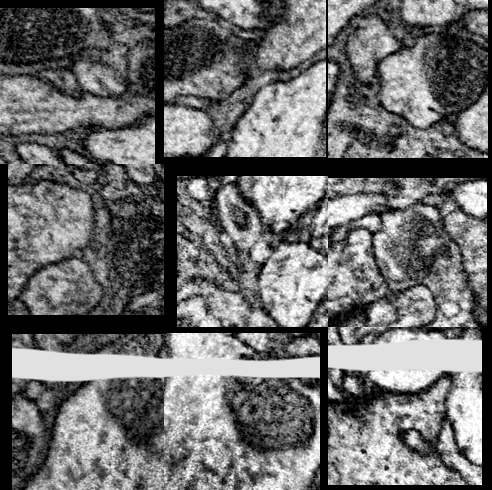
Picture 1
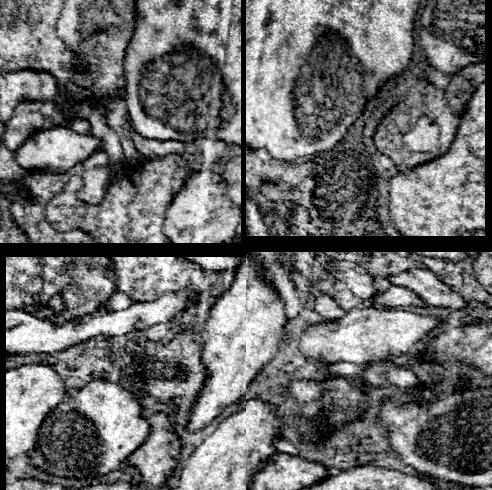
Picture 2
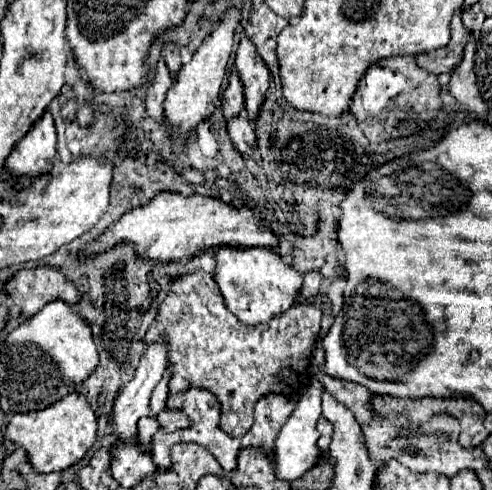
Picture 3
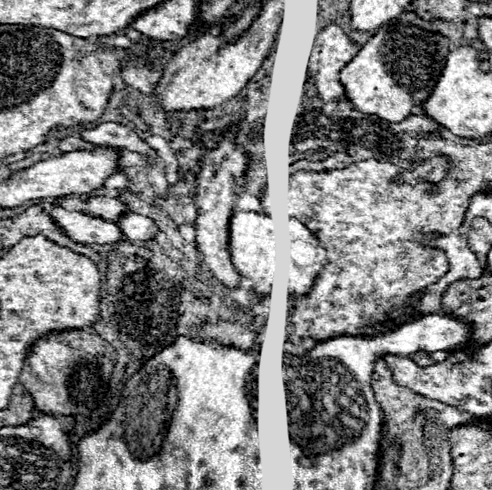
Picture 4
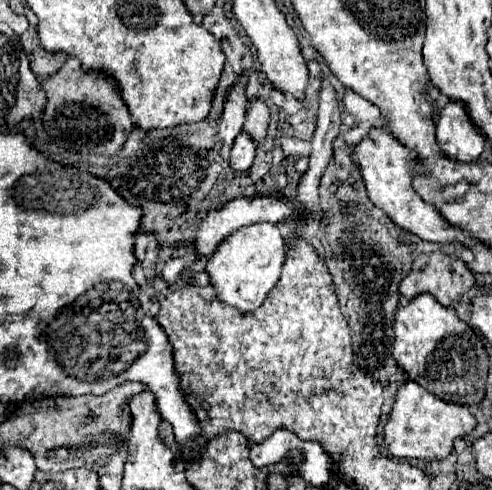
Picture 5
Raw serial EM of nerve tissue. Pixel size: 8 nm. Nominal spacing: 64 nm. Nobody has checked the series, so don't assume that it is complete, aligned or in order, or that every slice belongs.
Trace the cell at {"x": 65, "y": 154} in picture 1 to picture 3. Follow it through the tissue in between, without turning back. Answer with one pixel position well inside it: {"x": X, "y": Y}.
{"x": 233, "y": 98}

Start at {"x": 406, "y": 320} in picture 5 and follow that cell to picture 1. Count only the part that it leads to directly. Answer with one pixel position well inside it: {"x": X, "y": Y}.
{"x": 444, "y": 73}

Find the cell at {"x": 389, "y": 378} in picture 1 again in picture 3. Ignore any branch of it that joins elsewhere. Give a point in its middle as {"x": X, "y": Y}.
{"x": 295, "y": 451}

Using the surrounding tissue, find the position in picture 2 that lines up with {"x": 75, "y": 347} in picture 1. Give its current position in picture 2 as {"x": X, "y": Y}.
{"x": 403, "y": 102}

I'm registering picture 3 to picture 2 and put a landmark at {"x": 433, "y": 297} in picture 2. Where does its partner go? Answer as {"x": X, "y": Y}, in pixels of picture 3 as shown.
{"x": 241, "y": 52}

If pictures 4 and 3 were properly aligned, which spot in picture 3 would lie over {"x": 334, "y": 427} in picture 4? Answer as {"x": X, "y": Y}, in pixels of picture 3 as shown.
{"x": 409, "y": 351}

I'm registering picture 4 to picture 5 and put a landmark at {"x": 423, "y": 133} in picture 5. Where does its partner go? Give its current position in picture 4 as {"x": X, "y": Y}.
{"x": 155, "y": 50}

